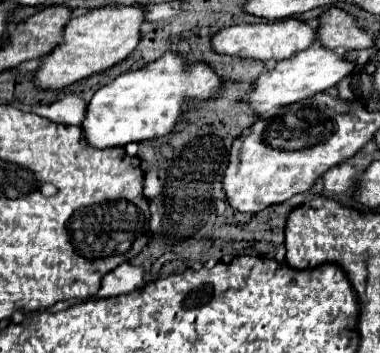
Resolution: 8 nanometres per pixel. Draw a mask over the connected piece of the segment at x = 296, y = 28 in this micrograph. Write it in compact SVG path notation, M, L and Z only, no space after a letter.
M282 19L274 23L252 23L252 25L232 25L226 27L210 37L212 51L218 55L232 55L240 59L258 59L258 61L270 61L270 59L286 59L294 55L296 51L302 51L310 47L316 41L316 29L296 21L296 19Z

